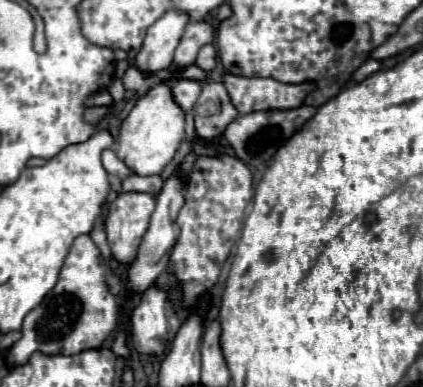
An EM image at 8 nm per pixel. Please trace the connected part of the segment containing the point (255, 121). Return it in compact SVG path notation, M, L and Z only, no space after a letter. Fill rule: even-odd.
M301 105L297 109L287 109L287 111L253 111L253 113L247 113L247 115L239 115L235 121L231 121L225 131L223 131L223 137L229 141L229 145L233 147L235 155L247 163L247 165L261 165L261 163L267 163L275 153L277 149L295 133L301 129L301 125L311 119L315 113L315 107L307 107L307 105Z

